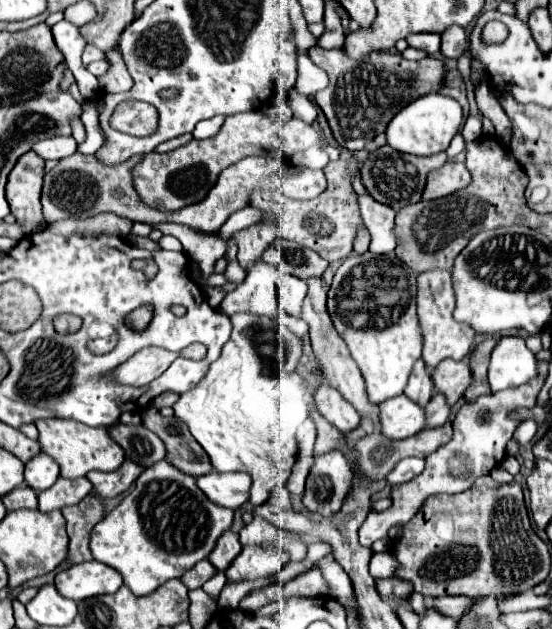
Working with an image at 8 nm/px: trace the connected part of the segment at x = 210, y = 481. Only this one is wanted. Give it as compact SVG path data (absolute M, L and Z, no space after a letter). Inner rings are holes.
M211 472L197 478L197 486L205 492L205 496L217 506L237 510L243 502L249 500L251 478L243 472Z

